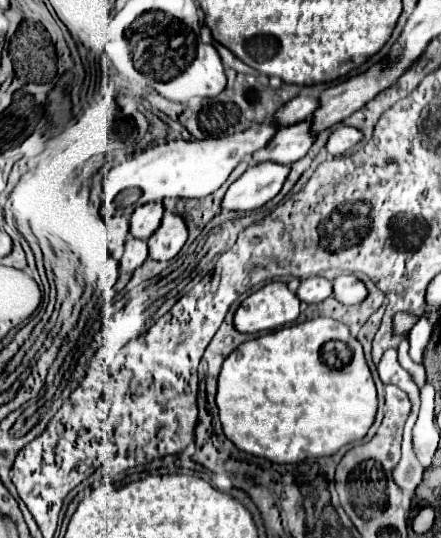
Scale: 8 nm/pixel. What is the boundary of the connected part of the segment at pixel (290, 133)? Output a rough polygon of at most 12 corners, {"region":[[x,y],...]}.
{"region":[[310,119],[282,127],[254,163],[292,165],[310,151]]}

